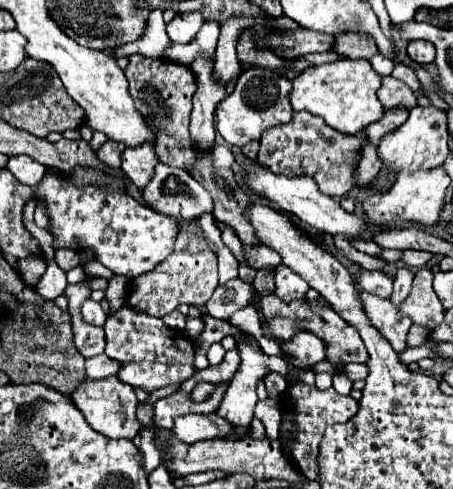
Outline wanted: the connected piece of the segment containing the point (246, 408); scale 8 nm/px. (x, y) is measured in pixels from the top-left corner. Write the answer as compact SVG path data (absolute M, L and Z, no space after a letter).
M237 340L237 346L239 350L239 356L241 356L241 364L225 392L225 400L221 402L221 408L217 410L219 416L223 416L225 420L229 420L229 424L233 424L235 428L235 436L233 438L239 438L247 432L249 424L251 424L251 418L253 418L253 410L255 410L255 404L257 404L257 384L271 372L279 372L283 376L287 376L287 372L293 372L297 378L301 378L301 382L305 384L315 384L315 372L297 372L295 368L289 368L289 364L285 364L285 360L281 356L267 356L265 352L261 352L261 348L257 344L251 344L247 340Z

